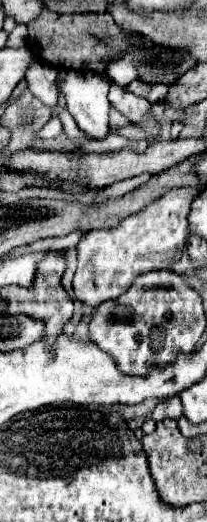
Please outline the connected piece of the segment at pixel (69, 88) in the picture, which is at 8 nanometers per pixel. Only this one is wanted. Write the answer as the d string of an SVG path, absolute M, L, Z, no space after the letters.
M69 71L61 83L61 91L67 99L67 109L77 121L77 125L97 141L109 135L109 109L107 99L111 81L105 75L85 75L79 71Z

